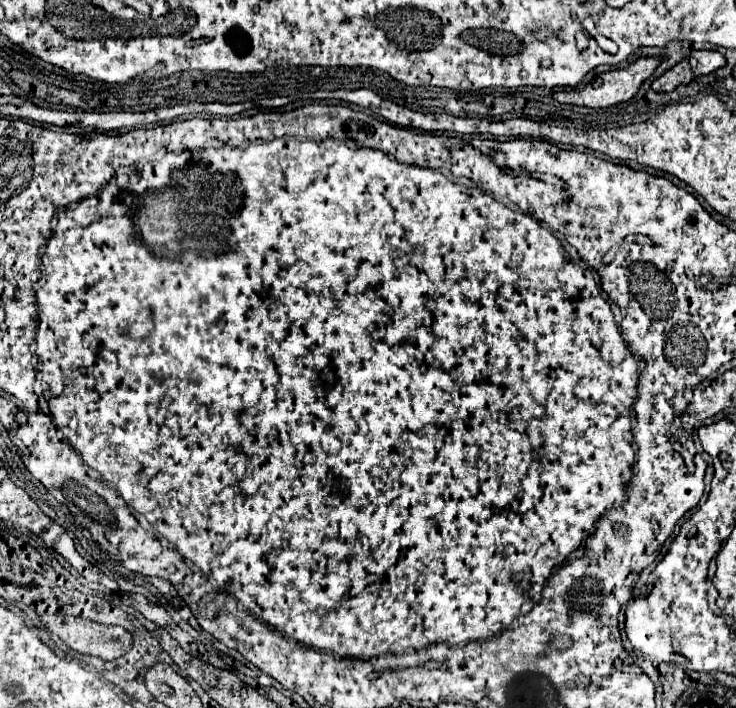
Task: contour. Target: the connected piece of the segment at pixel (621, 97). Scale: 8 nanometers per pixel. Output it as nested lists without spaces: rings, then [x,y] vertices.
[[[640,57],[632,65],[624,69],[608,71],[608,75],[596,77],[590,85],[584,89],[572,89],[572,91],[558,91],[552,97],[558,103],[568,105],[584,105],[584,107],[610,107],[624,101],[630,101],[640,85],[654,73],[658,65],[658,59],[652,57]]]

